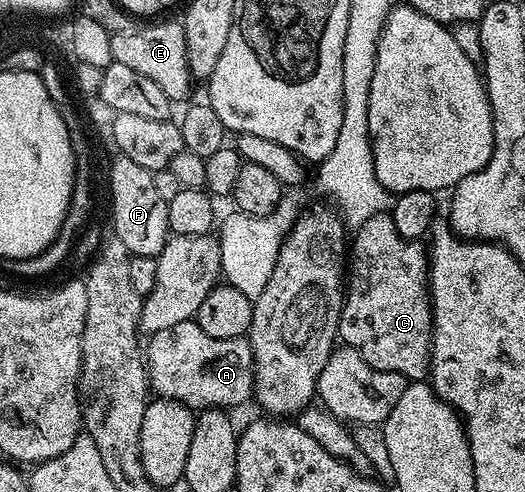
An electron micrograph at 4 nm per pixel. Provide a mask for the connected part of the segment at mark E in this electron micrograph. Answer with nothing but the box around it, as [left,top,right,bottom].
[112,19,191,102]

